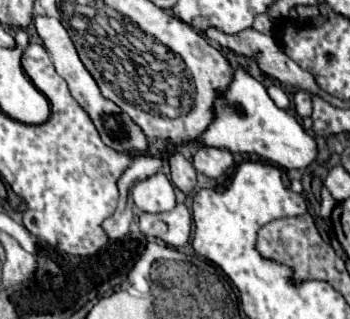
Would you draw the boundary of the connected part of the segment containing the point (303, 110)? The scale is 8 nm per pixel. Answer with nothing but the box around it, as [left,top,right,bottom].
[293,90,311,118]

